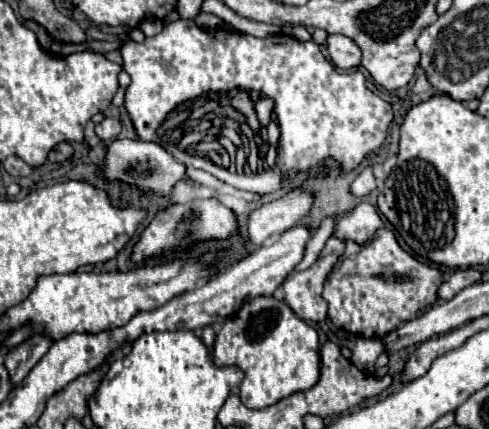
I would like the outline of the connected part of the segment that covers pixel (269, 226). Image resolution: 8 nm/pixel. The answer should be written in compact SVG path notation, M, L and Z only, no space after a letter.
M288 190L284 198L264 204L256 212L252 212L248 220L250 246L262 246L274 232L280 234L304 220L312 204L312 198L300 190Z

